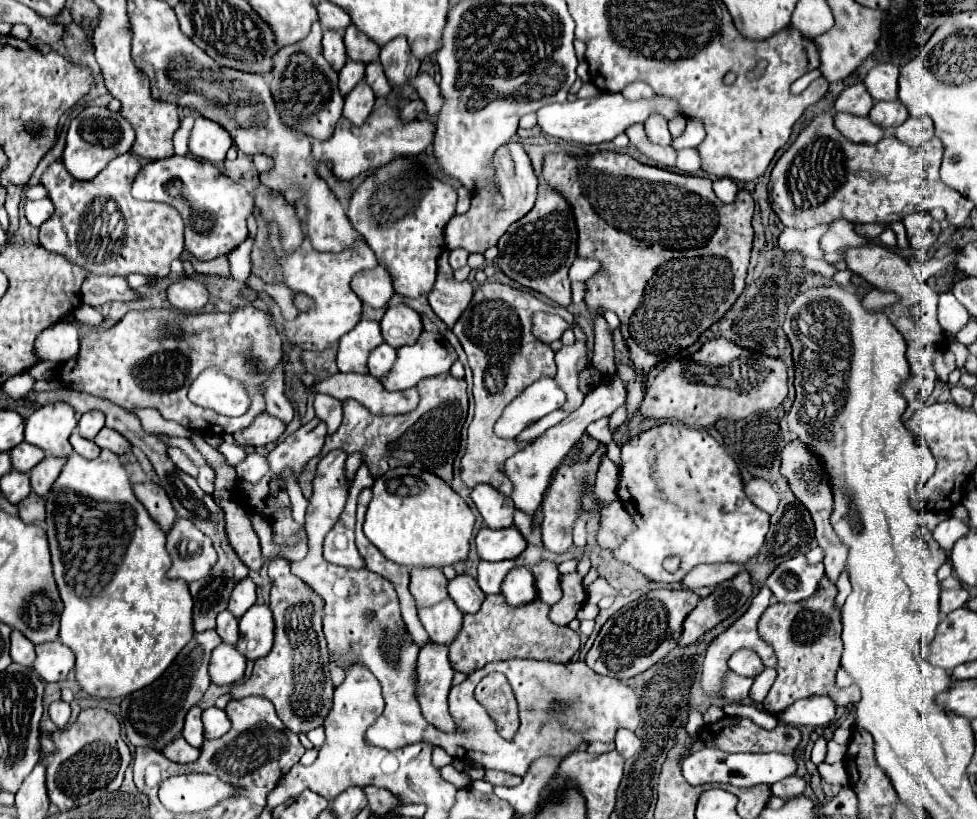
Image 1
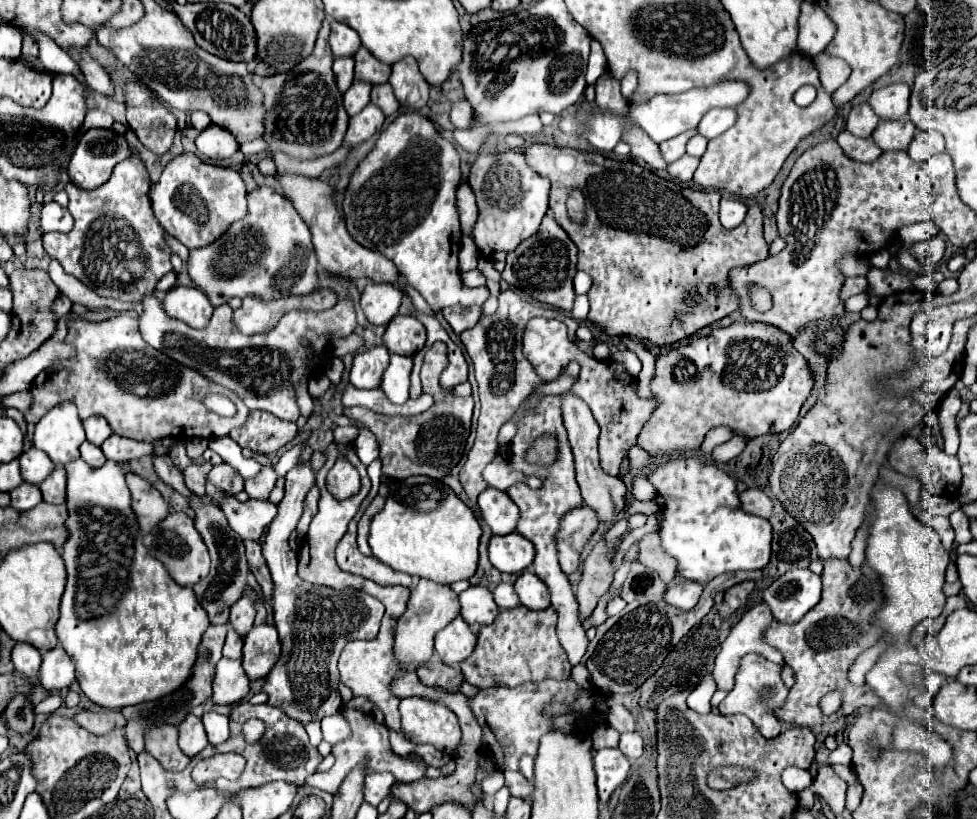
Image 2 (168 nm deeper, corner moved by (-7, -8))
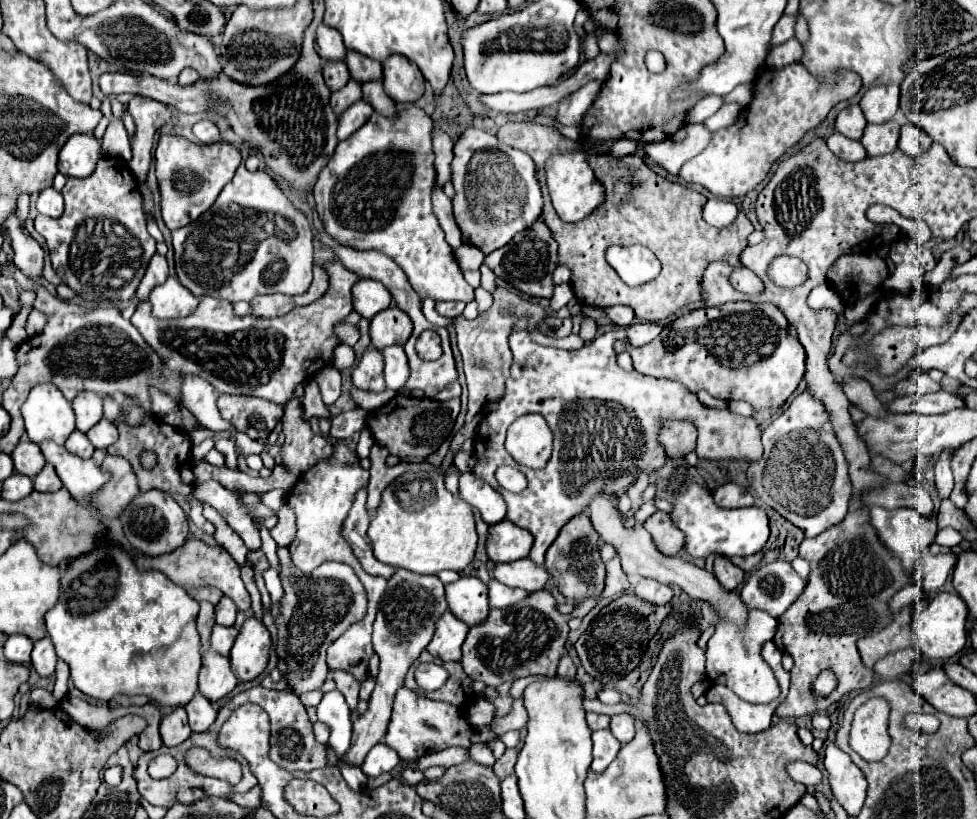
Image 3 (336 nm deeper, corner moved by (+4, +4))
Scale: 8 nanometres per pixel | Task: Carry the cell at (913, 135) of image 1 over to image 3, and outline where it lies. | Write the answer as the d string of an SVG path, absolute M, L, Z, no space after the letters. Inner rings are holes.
M906 122L902 128L900 128L900 142L898 142L898 148L910 156L920 156L922 152L926 152L932 144L932 138L918 126L914 126L912 122Z

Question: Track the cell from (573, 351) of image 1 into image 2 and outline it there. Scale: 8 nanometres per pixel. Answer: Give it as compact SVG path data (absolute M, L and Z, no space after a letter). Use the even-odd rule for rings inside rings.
M571 392L563 394L563 418L565 418L565 428L569 432L569 442L571 442L573 456L575 456L577 482L579 482L579 488L581 488L581 496L583 496L585 504L591 506L597 512L601 524L611 526L615 522L615 518L619 516L619 512L623 512L625 506L627 506L627 502L625 502L627 486L623 484L621 478L613 478L613 476L609 476L601 470L599 452L597 452L599 426L593 418L591 410L587 408L587 404L583 404L577 396L571 396Z

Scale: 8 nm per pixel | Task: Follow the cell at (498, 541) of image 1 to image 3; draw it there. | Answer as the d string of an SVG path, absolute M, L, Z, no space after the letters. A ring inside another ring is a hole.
M502 520L490 526L486 538L486 552L494 564L514 562L526 558L532 548L532 534L510 520Z

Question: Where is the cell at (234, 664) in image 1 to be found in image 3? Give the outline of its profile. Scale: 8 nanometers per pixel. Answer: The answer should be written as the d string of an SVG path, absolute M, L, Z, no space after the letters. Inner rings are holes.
M202 652L202 668L198 678L198 692L210 702L218 702L228 696L238 684L236 674L230 668L230 660L218 652Z

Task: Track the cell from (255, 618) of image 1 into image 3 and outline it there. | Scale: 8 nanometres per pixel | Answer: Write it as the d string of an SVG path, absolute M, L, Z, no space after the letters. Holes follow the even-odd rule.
M248 618L230 652L230 664L238 680L254 680L268 664L272 638L258 618Z

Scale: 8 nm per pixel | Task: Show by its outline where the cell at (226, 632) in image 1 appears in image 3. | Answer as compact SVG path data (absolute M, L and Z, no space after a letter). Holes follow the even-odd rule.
M214 624L212 628L212 638L210 638L210 648L222 656L228 656L230 654L230 648L234 644L238 636L238 630L234 626L226 628L226 626L220 626L220 624Z

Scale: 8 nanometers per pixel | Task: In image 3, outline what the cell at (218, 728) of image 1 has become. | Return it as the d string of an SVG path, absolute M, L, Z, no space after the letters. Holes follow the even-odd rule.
M196 694L188 704L186 704L186 712L188 712L188 722L190 728L194 732L206 732L214 720L216 720L216 708L212 706L210 700L206 700L202 694Z

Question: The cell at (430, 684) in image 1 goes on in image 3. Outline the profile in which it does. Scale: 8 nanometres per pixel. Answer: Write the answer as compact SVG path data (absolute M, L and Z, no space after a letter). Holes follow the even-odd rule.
M402 686L394 698L392 718L390 718L384 742L392 746L400 754L402 760L416 760L424 754L440 752L448 746L468 748L470 746L470 724L466 722L460 708L448 702L434 702Z

